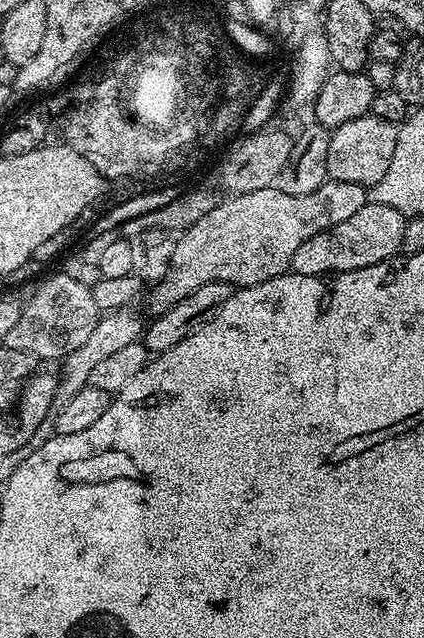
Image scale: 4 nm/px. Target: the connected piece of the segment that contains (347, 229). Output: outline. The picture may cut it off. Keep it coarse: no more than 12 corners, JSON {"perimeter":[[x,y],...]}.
{"perimeter":[[368,203],[304,239],[290,269],[327,275],[402,253],[408,217]]}

